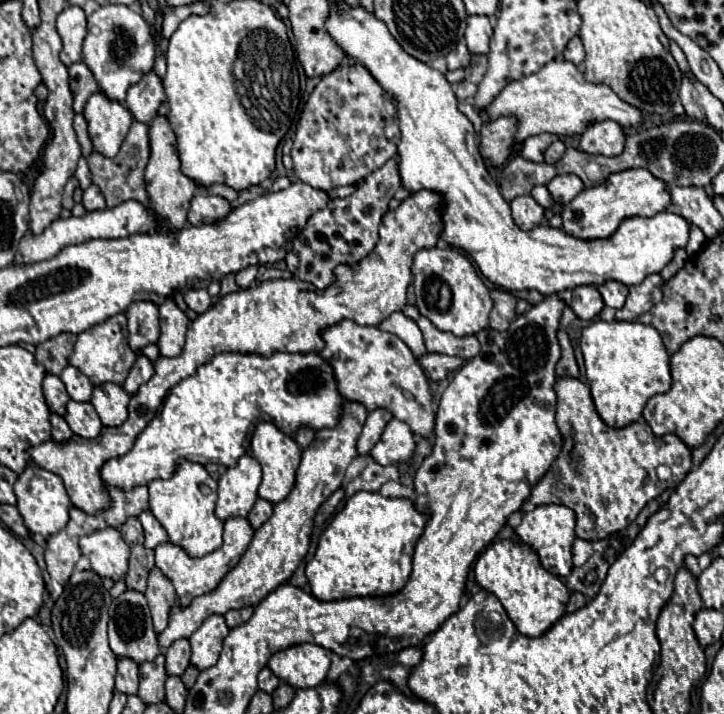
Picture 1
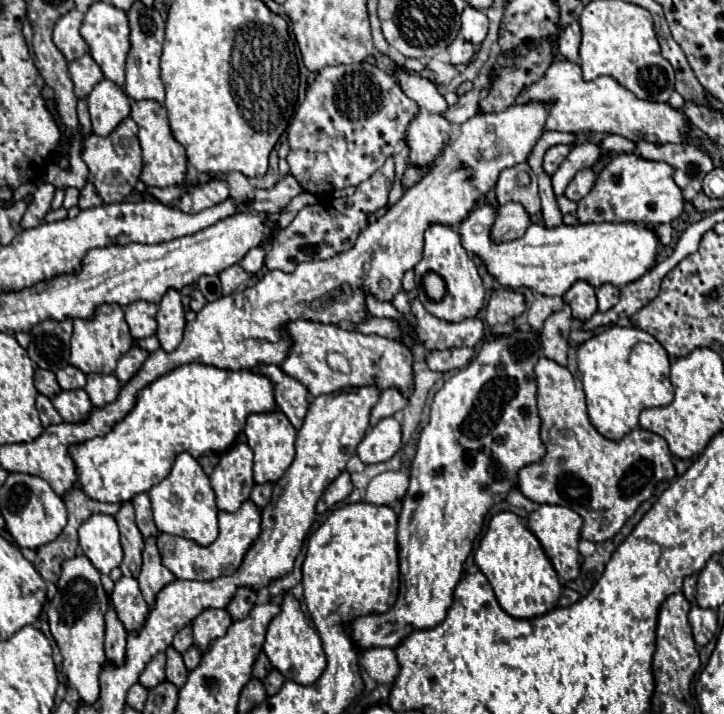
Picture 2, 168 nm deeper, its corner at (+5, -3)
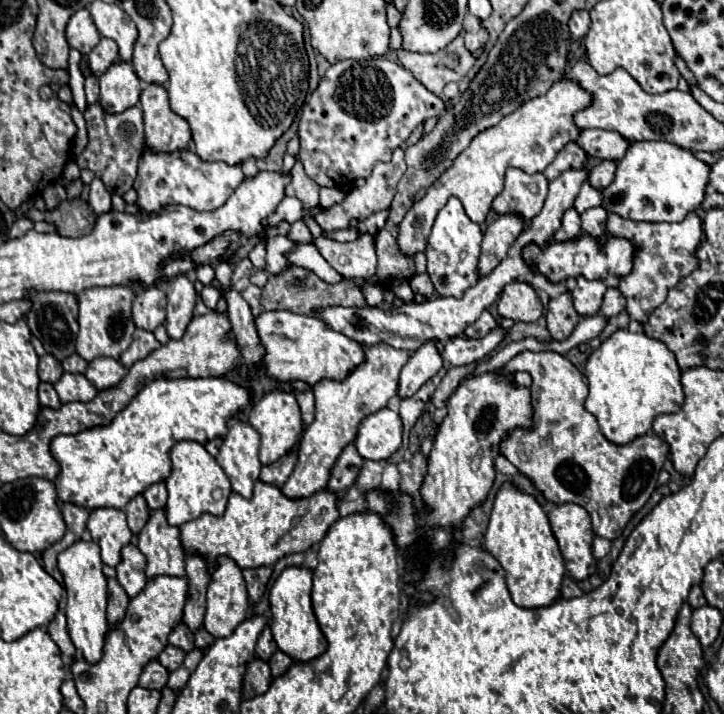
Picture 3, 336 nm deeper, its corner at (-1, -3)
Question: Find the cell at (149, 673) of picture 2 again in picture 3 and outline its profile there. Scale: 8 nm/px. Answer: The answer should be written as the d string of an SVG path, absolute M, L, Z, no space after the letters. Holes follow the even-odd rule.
M167 645L167 647L163 649L163 653L159 655L161 665L165 665L169 671L179 669L179 667L183 665L183 659L185 659L185 651L179 649L179 647L173 647L173 645Z

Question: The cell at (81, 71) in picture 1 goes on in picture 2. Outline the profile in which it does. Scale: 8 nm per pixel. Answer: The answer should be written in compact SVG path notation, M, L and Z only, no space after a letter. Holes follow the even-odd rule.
M85 53L79 61L69 63L69 77L75 85L77 99L87 99L93 87L103 79L103 73L95 65L95 61L91 61L91 55Z

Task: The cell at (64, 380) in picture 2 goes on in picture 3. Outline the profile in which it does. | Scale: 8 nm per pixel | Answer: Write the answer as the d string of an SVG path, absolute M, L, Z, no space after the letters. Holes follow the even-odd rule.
M77 353L63 359L63 369L69 373L85 373L85 365L87 365L87 361L83 357L79 357Z

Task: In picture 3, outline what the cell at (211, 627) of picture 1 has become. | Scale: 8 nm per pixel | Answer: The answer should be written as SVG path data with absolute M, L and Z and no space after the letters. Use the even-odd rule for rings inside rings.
M223 555L217 559L217 567L211 573L211 583L207 587L207 611L205 611L203 625L213 637L229 637L235 631L235 627L247 619L247 615L249 615L249 595L247 595L245 579L237 563Z

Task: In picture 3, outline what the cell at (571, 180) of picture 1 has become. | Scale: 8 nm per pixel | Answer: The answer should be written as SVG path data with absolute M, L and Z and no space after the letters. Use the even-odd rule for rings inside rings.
M601 161L599 165L595 165L589 173L589 183L603 191L605 187L609 187L613 183L613 177L615 177L615 169L617 169L617 163L615 161Z

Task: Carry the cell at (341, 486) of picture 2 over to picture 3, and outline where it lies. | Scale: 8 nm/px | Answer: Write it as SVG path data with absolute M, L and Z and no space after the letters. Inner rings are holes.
M349 443L341 451L341 455L337 457L337 461L331 469L331 479L329 479L327 489L329 491L347 491L355 483L361 465L363 465L363 457L357 453L355 445Z

